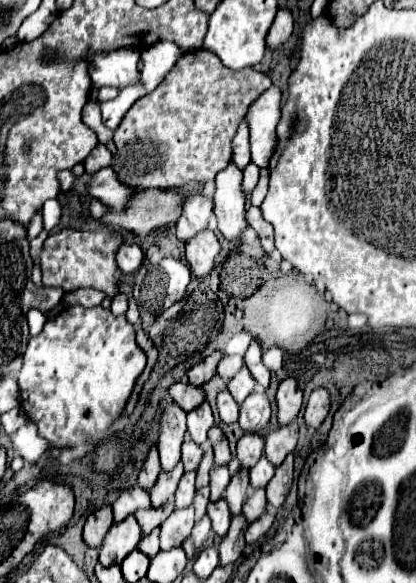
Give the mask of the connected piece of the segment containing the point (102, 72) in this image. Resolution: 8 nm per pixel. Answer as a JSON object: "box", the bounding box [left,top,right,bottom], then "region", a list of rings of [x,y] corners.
{"box":[84,47,140,87],"region":[[[122,47],[110,53],[98,53],[98,55],[86,55],[84,57],[90,71],[90,81],[94,87],[126,87],[138,81],[138,63],[140,53],[132,47]]]}

